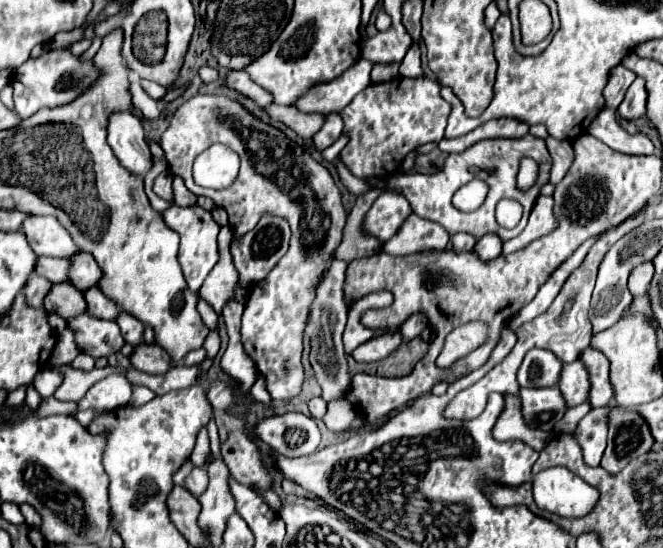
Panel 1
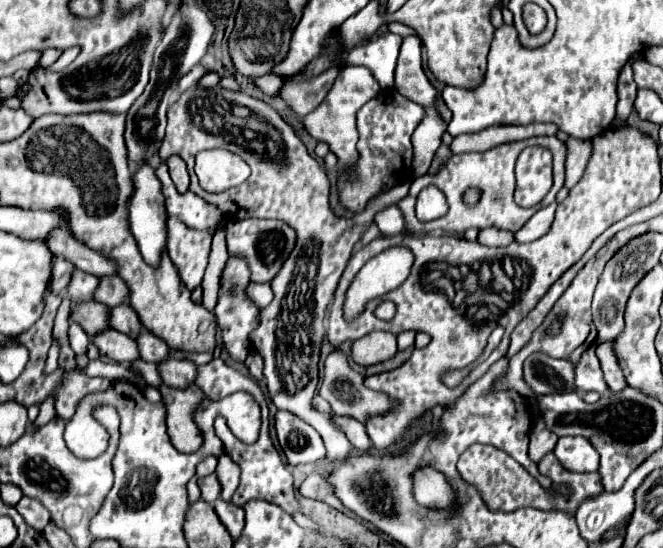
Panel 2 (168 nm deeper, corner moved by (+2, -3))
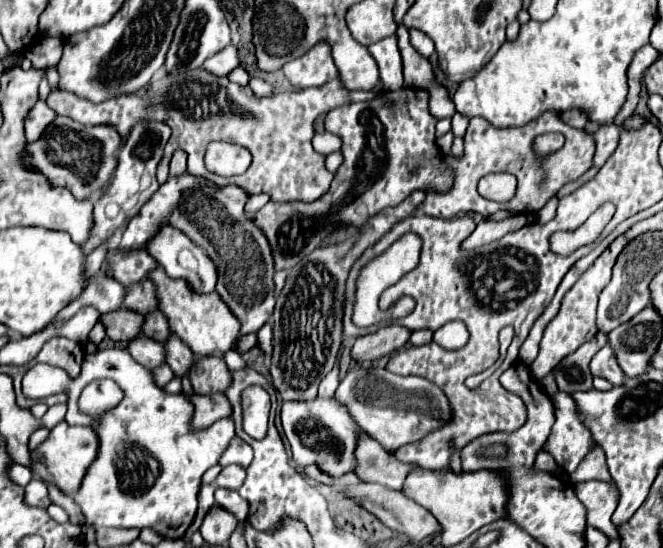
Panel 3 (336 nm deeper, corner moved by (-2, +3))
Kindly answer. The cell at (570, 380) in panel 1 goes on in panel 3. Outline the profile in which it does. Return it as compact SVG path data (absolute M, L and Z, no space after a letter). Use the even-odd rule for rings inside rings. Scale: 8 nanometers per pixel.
M603 346L591 360L589 364L591 368L591 374L593 376L599 376L599 378L605 378L609 380L613 386L619 386L623 380L625 380L625 374L621 374L621 368L617 366L617 360L615 360L615 354L611 350L611 346Z

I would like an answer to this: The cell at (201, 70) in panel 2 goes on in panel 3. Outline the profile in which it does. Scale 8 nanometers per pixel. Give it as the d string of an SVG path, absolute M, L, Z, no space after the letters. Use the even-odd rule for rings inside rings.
M227 46L223 48L221 52L217 52L215 56L207 58L203 68L211 74L217 74L217 76L227 76L233 68L239 66L239 58L237 58L237 48L235 46Z

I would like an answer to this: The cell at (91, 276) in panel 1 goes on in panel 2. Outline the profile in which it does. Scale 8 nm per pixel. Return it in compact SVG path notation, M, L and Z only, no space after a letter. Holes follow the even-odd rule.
M119 276L99 278L99 288L95 294L97 294L95 300L109 306L109 308L115 308L117 304L129 302L129 288Z

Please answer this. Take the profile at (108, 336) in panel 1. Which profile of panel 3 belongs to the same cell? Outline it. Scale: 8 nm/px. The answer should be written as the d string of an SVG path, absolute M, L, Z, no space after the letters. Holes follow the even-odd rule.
M137 336L127 342L127 352L145 368L153 370L165 362L165 354L161 354L161 344L153 342L151 338Z

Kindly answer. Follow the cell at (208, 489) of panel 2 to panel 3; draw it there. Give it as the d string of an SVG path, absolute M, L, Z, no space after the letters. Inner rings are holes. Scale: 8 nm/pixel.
M227 466L221 470L221 474L215 478L217 488L227 488L227 490L237 490L241 482L245 480L245 470L241 466Z

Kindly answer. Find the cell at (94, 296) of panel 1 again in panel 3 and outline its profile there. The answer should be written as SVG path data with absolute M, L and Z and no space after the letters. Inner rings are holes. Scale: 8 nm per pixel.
M153 310L153 312L145 314L145 316L143 316L141 334L147 336L147 338L153 338L155 342L165 342L165 338L169 336L167 318L165 318L159 310Z

